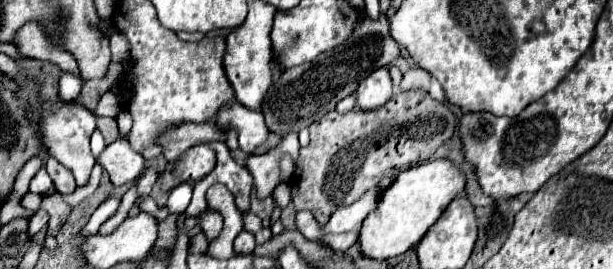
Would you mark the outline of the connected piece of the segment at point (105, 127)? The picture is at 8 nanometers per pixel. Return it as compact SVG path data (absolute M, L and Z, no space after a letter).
M97 118L96 127L101 131L107 144L113 143L119 137L115 118Z

